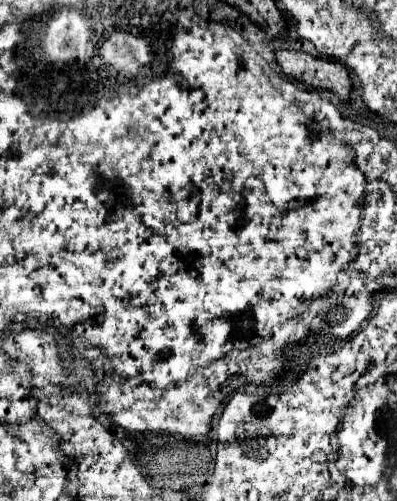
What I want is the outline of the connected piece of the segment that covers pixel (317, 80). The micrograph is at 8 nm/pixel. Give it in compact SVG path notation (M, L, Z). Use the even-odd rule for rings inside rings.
M283 48L277 50L275 56L277 56L277 64L285 74L299 78L313 88L333 90L335 94L339 94L343 102L349 100L349 90L351 90L349 74L345 66L341 66L339 62L323 60L307 52L295 52L295 50L283 50Z

